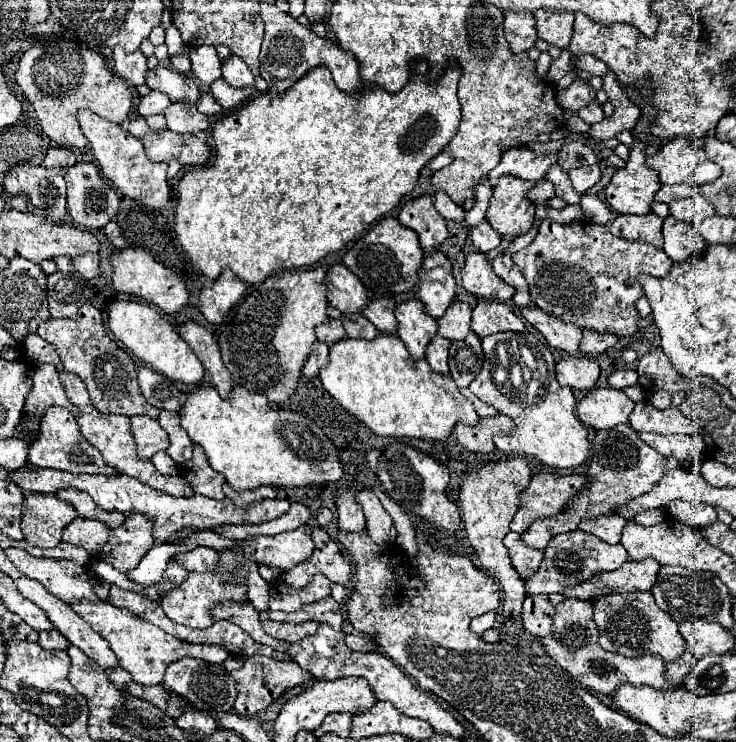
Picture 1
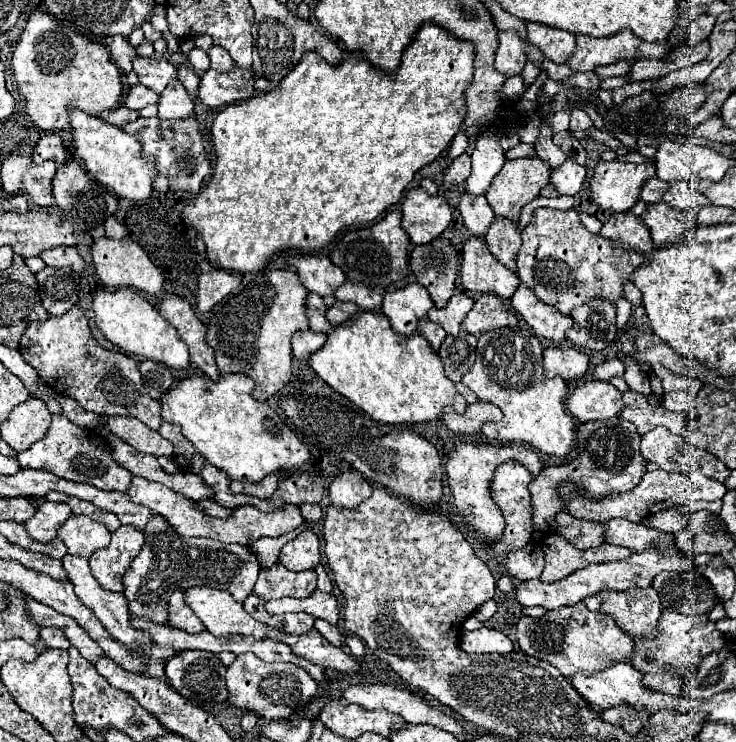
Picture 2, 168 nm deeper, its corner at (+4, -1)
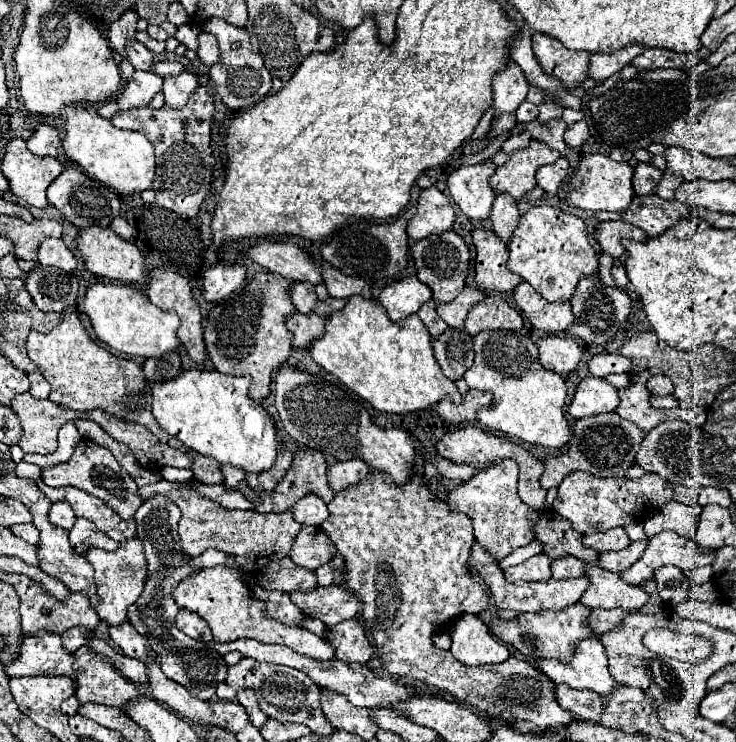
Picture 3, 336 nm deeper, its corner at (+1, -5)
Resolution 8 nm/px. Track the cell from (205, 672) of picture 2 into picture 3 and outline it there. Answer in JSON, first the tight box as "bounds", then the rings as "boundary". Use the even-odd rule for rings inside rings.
{"bounds":[129,494,247,700],"boundary":[[[163,494],[151,496],[135,512],[137,538],[145,546],[149,576],[147,576],[143,594],[139,596],[139,602],[135,602],[129,610],[129,622],[135,626],[135,630],[139,634],[149,638],[147,646],[149,646],[151,654],[155,656],[155,660],[159,662],[163,674],[167,674],[167,678],[185,686],[191,694],[195,694],[195,698],[213,700],[215,686],[219,682],[223,682],[223,678],[227,678],[227,664],[221,654],[217,654],[213,648],[209,648],[209,644],[187,638],[187,634],[183,634],[175,626],[175,614],[179,612],[179,606],[171,598],[171,590],[183,580],[183,576],[189,576],[193,572],[199,572],[203,568],[211,568],[217,564],[227,564],[227,566],[239,570],[243,574],[243,580],[247,580],[247,574],[243,572],[241,566],[235,566],[233,558],[227,558],[223,552],[213,550],[213,548],[203,552],[203,556],[191,558],[191,560],[185,560],[183,556],[179,556],[179,534],[177,534],[179,518],[181,518],[181,512],[179,512],[177,504],[171,502]],[[183,562],[187,562],[187,564],[183,564]]]}

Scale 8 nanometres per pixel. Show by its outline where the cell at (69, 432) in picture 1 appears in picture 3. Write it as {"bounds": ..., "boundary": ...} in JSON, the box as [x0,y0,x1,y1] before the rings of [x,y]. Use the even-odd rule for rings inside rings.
{"bounds":[43,440,143,520],"boundary":[[[81,440],[79,446],[75,448],[73,456],[65,462],[65,464],[57,464],[53,468],[45,468],[43,470],[43,482],[47,486],[75,486],[91,496],[101,498],[111,510],[115,510],[123,520],[131,520],[133,514],[137,512],[137,508],[143,504],[141,496],[139,496],[139,486],[133,482],[133,478],[117,464],[117,460],[113,458],[113,454],[95,444],[95,442],[87,442]]]}

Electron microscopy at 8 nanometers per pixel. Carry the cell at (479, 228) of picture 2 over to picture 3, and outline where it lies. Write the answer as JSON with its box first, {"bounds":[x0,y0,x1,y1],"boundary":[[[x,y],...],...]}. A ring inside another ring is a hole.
{"bounds":[447,162,495,220],"boundary":[[[481,162],[473,166],[461,166],[447,178],[451,198],[471,220],[487,220],[491,216],[495,194],[489,186],[489,176],[493,170],[493,164]]]}

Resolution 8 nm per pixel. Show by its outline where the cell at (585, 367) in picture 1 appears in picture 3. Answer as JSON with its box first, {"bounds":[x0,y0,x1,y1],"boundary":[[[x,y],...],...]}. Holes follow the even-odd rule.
{"bounds":[535,336,583,376],"boundary":[[[545,336],[545,338],[539,338],[535,344],[539,350],[541,366],[561,376],[567,376],[569,372],[573,372],[583,356],[583,350],[573,338]]]}

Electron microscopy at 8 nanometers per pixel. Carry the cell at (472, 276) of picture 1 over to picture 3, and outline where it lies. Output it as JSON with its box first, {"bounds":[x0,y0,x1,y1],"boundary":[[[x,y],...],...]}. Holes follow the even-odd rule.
{"bounds":[473,228,519,292],"boundary":[[[487,228],[473,230],[473,244],[477,248],[475,280],[485,290],[513,292],[519,276],[507,268],[507,244]]]}

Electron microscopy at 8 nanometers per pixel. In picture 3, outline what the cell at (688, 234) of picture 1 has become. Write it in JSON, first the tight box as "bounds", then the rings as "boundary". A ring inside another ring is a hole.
{"bounds":[621,194,691,238],"boundary":[[[647,194],[635,196],[621,216],[625,222],[639,226],[649,238],[653,238],[673,226],[679,216],[691,216],[691,210],[677,200],[663,200],[657,194]]]}

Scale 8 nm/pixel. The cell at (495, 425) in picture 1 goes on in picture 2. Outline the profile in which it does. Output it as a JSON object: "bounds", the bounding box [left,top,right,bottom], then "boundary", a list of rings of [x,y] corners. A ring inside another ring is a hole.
{"bounds":[442,402,502,434],"boundary":[[[478,402],[470,404],[464,414],[458,414],[456,410],[444,410],[442,420],[454,434],[480,434],[484,422],[502,420],[502,410],[490,402]]]}

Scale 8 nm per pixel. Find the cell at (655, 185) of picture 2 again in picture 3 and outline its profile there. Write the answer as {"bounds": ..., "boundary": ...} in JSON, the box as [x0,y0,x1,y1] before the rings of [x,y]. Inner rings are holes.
{"bounds":[633,162,663,196],"boundary":[[[639,162],[635,166],[635,174],[633,174],[633,190],[635,190],[635,194],[637,196],[653,194],[661,176],[663,176],[663,172],[659,168]]]}

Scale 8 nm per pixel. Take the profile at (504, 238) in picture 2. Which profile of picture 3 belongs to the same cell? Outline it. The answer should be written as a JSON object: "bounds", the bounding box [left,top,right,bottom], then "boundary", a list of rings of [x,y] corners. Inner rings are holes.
{"bounds":[491,194,519,240],"boundary":[[[499,194],[493,202],[493,212],[491,212],[491,222],[493,222],[493,232],[501,240],[509,240],[517,222],[519,222],[519,210],[517,202],[509,194]]]}

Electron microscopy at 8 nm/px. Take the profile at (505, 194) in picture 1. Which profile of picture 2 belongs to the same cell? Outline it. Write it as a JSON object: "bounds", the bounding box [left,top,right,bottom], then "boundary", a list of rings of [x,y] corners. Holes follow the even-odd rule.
{"bounds":[486,158,550,222],"boundary":[[[518,158],[518,160],[506,160],[502,170],[492,180],[492,186],[488,188],[486,200],[494,208],[496,216],[502,216],[510,222],[520,220],[520,210],[528,202],[540,196],[540,190],[550,184],[550,170],[546,162],[540,162],[540,158]]]}

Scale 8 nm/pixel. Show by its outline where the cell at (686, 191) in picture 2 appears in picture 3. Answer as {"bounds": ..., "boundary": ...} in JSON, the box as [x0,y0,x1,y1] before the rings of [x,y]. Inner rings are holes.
{"bounds":[655,172,683,200],"boundary":[[[665,172],[665,174],[663,174],[663,178],[661,178],[661,180],[659,180],[659,184],[657,184],[655,194],[657,194],[657,196],[661,196],[663,200],[673,200],[673,192],[675,192],[675,188],[677,188],[681,182],[683,182],[683,178],[681,178],[679,174]]]}

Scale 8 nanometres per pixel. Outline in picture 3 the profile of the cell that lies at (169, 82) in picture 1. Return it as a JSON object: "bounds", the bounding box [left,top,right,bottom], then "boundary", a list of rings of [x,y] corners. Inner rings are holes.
{"bounds":[125,40,153,70],"boundary":[[[131,40],[131,42],[127,42],[125,52],[127,52],[129,62],[131,62],[137,70],[151,70],[153,58],[151,58],[151,52],[149,52],[143,44],[139,44],[137,40]]]}

